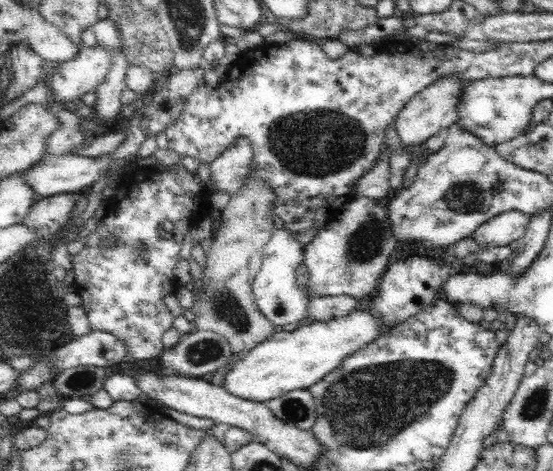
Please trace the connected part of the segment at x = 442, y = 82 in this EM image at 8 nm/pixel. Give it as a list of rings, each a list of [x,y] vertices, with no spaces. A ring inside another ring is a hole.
[[[455,75],[441,77],[415,94],[394,118],[395,128],[403,147],[424,144],[428,138],[437,135],[442,128],[457,122],[457,106],[461,100],[461,90],[468,83],[465,79],[457,79]]]

